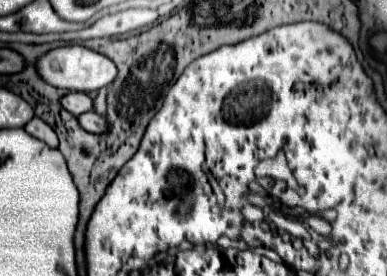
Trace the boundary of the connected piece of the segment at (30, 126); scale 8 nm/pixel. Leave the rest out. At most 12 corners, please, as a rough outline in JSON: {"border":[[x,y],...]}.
{"border":[[44,120],[24,126],[30,136],[58,148],[58,136]]}

